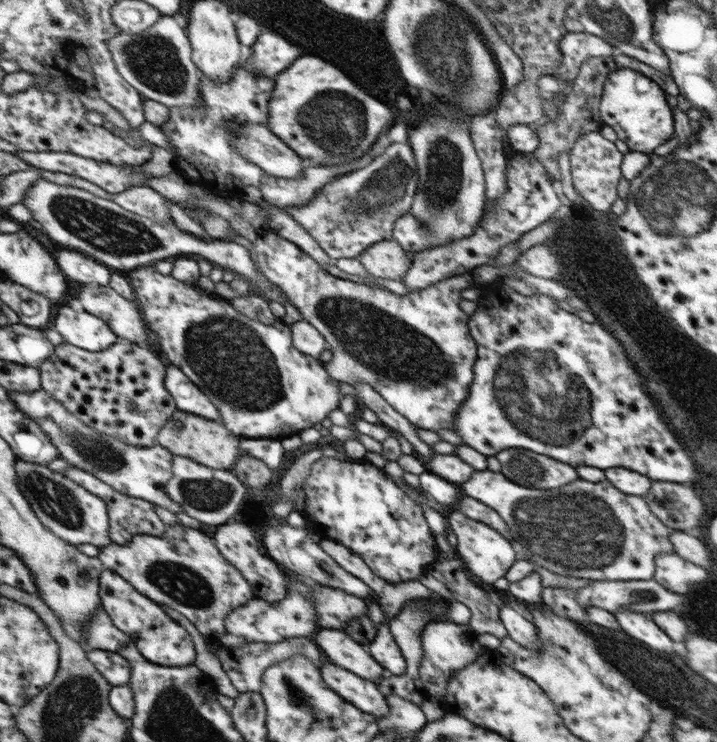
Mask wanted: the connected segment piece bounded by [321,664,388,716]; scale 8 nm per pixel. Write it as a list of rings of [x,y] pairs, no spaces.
[[[332,664],[322,665],[321,677],[336,694],[340,694],[346,702],[351,702],[356,708],[374,716],[388,714],[386,699],[378,692],[374,682],[368,682]]]

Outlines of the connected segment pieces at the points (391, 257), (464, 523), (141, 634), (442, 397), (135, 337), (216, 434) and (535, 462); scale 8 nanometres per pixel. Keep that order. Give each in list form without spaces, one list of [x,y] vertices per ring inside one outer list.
[[[394,239],[383,240],[369,246],[358,259],[374,278],[401,281],[413,264],[406,252]]]
[[[453,510],[452,514],[448,516],[448,522],[450,522],[450,528],[456,532],[457,545],[456,550],[454,550],[456,557],[465,562],[468,571],[474,576],[482,578],[482,582],[494,582],[505,576],[517,559],[514,556],[514,548],[511,542],[508,542],[496,530],[492,530],[490,526],[486,526],[482,522],[474,522],[472,518],[468,518],[468,516],[456,510]]]
[[[108,568],[102,572],[100,585],[99,594],[103,609],[112,614],[112,618],[116,618],[116,626],[120,626],[119,629],[132,638],[132,642],[136,642],[135,645],[140,646],[140,650],[144,650],[144,658],[162,666],[194,665],[196,650],[192,636],[164,612],[160,604],[147,595],[140,594],[127,579]]]
[[[271,229],[258,231],[258,238],[252,246],[254,254],[251,259],[258,264],[266,280],[276,284],[287,301],[300,311],[302,318],[317,328],[326,340],[333,353],[333,360],[326,364],[327,372],[334,380],[351,385],[368,383],[394,410],[418,428],[434,432],[438,432],[438,428],[452,430],[454,416],[458,416],[460,405],[468,396],[473,366],[478,358],[477,345],[469,331],[469,316],[458,306],[463,299],[460,293],[471,288],[474,282],[471,272],[442,280],[424,290],[398,295],[336,278],[299,246]]]
[[[84,286],[80,302],[86,312],[100,314],[117,336],[132,343],[147,345],[147,323],[140,316],[140,310],[112,290],[110,286]]]
[[[176,410],[172,417],[164,423],[156,440],[173,455],[191,458],[194,462],[203,463],[204,466],[216,470],[232,470],[240,454],[238,438],[234,438],[222,424],[210,422],[206,418],[198,418],[194,414],[180,410]]]
[[[512,447],[498,452],[496,458],[500,460],[500,472],[526,488],[555,489],[579,477],[572,465],[526,449]]]

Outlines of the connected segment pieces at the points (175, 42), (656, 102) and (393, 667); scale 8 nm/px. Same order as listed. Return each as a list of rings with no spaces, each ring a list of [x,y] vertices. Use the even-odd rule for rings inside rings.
[[[162,15],[150,28],[136,34],[120,31],[110,41],[106,42],[118,71],[143,99],[152,99],[166,106],[201,106],[203,98],[200,94],[201,72],[192,62],[192,47],[187,37],[187,31],[178,26],[178,22],[168,15]]]
[[[628,67],[616,70],[605,78],[599,113],[604,124],[617,132],[618,138],[629,146],[631,152],[645,158],[654,153],[657,146],[668,142],[674,134],[672,108],[668,106],[664,92],[656,82]]]
[[[383,620],[379,629],[376,640],[368,646],[372,658],[376,658],[376,662],[380,662],[386,670],[390,670],[392,674],[404,674],[406,672],[405,658],[391,633],[389,622]]]

